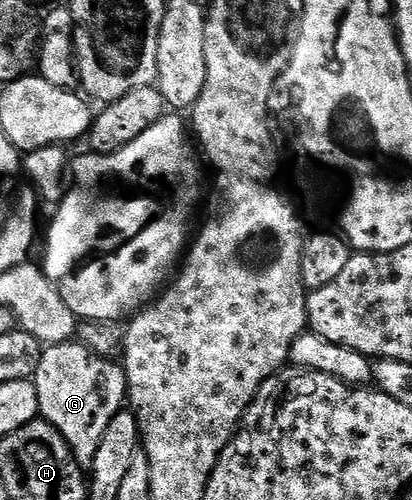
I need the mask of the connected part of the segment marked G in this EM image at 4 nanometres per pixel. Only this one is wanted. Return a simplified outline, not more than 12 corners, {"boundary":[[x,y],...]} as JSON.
{"boundary":[[81,342],[43,351],[41,419],[90,465],[127,403],[125,367]]}

